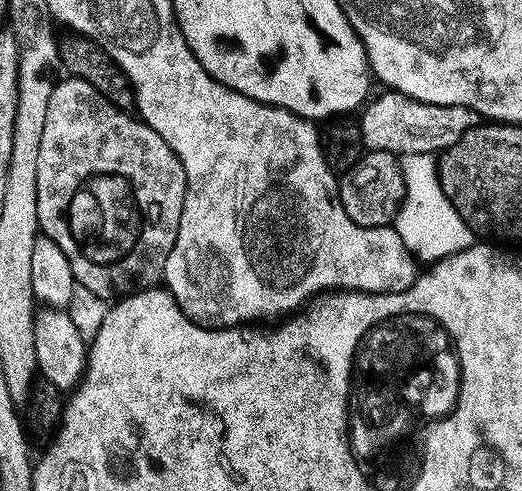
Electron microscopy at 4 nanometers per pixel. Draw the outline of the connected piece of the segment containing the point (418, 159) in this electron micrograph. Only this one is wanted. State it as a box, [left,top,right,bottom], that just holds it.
[390,144,474,265]

